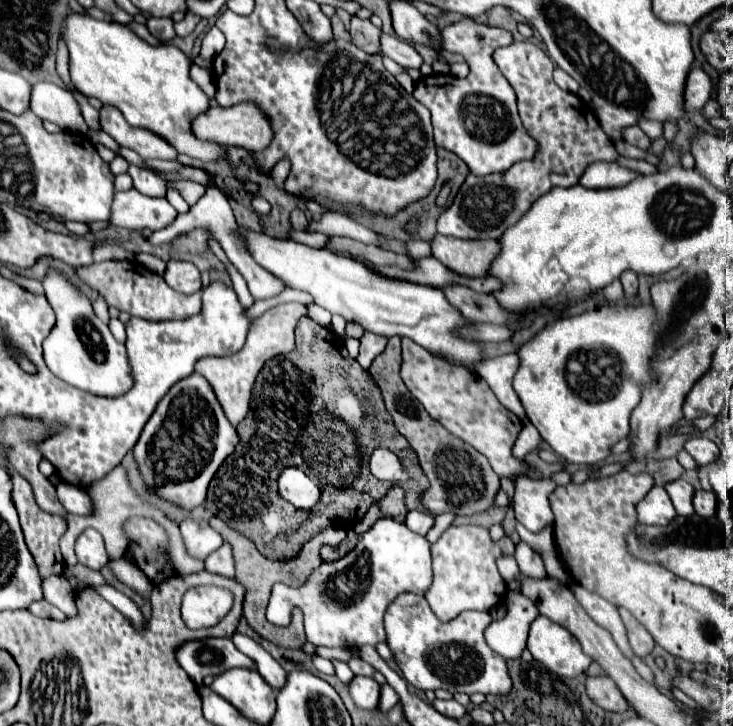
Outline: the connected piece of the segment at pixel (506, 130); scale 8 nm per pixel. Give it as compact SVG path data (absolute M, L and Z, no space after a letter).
M466 18L444 28L440 38L444 50L454 50L466 58L470 74L464 80L438 76L436 80L420 80L416 84L414 98L432 114L436 146L460 156L474 176L506 172L520 160L532 160L532 156L538 152L538 144L532 140L532 136L528 136L518 116L516 94L492 58L496 48L512 44L512 34Z

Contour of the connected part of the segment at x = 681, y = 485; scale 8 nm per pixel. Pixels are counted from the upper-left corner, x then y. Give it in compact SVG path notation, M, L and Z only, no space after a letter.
M674 480L670 484L666 484L666 492L672 498L672 504L676 508L676 512L680 516L692 516L694 508L692 508L692 496L694 496L694 488L684 482L684 480Z

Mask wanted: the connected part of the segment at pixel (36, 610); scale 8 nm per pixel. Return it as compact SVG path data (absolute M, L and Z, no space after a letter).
M34 602L30 608L28 608L34 616L38 616L38 618L50 618L50 620L64 620L64 614L58 610L58 608L54 608L52 604L48 604L48 602Z

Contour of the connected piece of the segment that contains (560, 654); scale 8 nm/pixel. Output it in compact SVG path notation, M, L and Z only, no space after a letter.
M538 616L532 622L528 634L528 650L534 660L544 664L550 672L566 678L584 674L592 662L592 658L584 654L580 642L570 632L546 616Z

